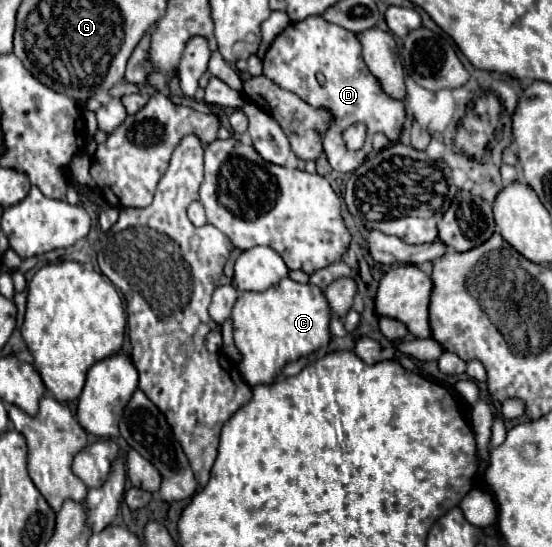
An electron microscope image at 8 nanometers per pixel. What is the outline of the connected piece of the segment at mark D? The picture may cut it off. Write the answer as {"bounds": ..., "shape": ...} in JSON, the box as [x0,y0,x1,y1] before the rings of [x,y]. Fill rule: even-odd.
{"bounds":[263,16,405,172],"shape":[[[311,16],[301,22],[291,22],[269,46],[263,58],[263,76],[279,84],[281,88],[297,94],[311,106],[327,108],[333,112],[333,124],[329,126],[323,138],[323,150],[333,170],[337,172],[353,172],[365,156],[373,150],[371,140],[373,134],[383,132],[391,142],[397,142],[401,136],[403,120],[405,120],[405,106],[403,102],[391,100],[379,88],[379,82],[369,72],[367,64],[361,58],[361,46],[353,40],[349,30],[335,26],[321,16]],[[321,72],[325,76],[325,86],[317,84],[315,74]],[[363,122],[367,126],[367,140],[365,146],[357,152],[349,152],[341,138],[341,132],[355,124]]]}

